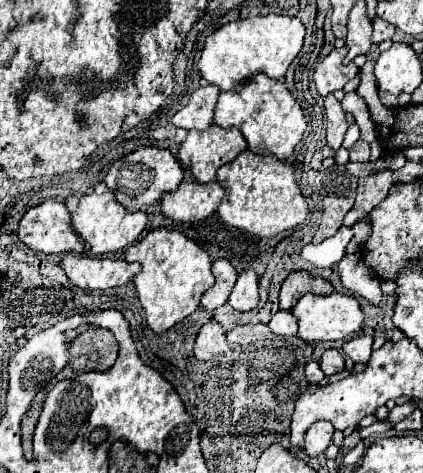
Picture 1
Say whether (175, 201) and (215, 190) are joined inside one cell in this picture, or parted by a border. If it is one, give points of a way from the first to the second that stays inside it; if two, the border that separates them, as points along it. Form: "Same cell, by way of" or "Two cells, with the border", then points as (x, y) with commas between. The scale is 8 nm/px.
Same cell, by way of (196, 199), (209, 188)

